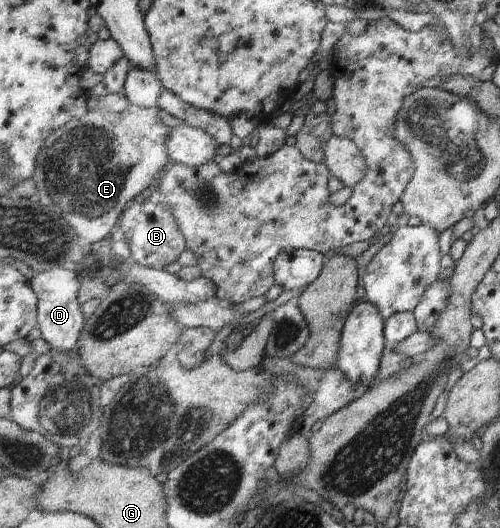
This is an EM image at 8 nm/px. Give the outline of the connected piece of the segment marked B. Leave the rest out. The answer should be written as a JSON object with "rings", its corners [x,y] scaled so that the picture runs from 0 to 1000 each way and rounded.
{"rings":[[[290,377],[286,383],[266,386],[246,403],[242,424],[236,430],[248,445],[250,458],[258,462],[264,491],[282,504],[324,511],[334,500],[354,498],[376,470],[374,455],[362,441],[344,398],[328,383],[310,386]]]}

